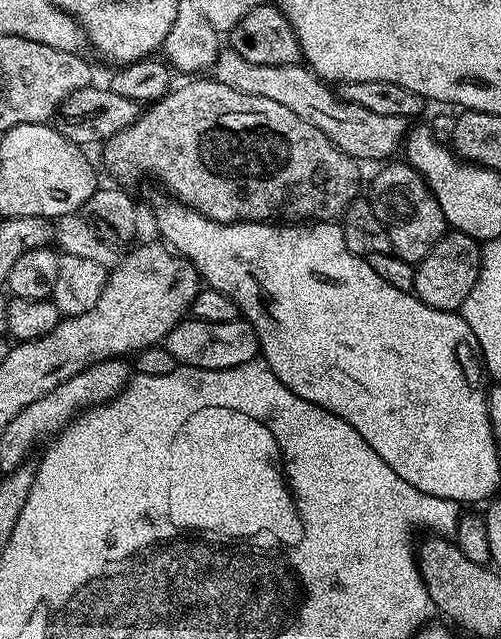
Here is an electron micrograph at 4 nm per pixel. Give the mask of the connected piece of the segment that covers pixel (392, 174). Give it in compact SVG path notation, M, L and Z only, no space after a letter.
M393 161L388 164L393 166L377 172L376 179L372 182L370 201L378 220L382 220L390 236L392 253L415 264L427 256L430 248L438 244L438 240L444 238L449 225L438 200L434 200L430 188L425 184L424 177L408 165L407 161L399 161Z

